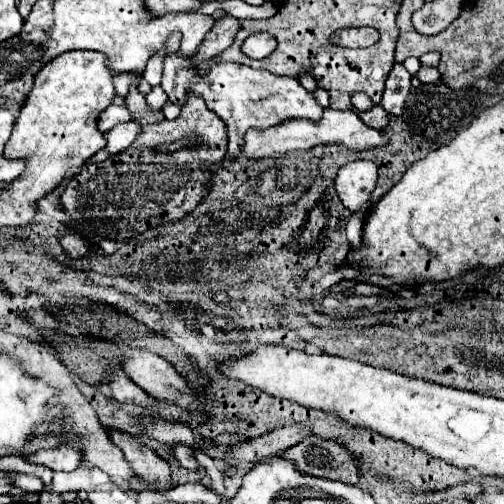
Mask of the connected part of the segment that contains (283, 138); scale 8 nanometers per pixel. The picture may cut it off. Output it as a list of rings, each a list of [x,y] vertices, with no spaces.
[[[324,109],[324,117],[320,123],[308,121],[308,119],[292,119],[286,121],[282,125],[270,127],[266,131],[248,131],[246,133],[246,143],[242,153],[248,159],[254,157],[278,157],[284,155],[286,151],[296,151],[296,149],[312,149],[316,145],[344,145],[350,151],[370,151],[376,147],[384,147],[388,143],[388,139],[384,139],[384,135],[368,125],[364,125],[364,121],[358,119],[356,111],[336,111],[336,109]]]

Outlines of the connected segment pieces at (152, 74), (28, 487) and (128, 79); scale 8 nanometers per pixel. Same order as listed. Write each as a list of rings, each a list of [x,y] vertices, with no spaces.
[[[150,61],[148,63],[148,69],[144,71],[144,79],[152,85],[152,87],[156,87],[158,83],[160,83],[160,75],[162,75],[162,65],[158,65],[158,61]]]
[[[18,475],[18,477],[10,477],[16,487],[20,487],[22,491],[28,491],[28,493],[42,493],[44,491],[44,483],[38,479],[38,477],[32,477],[32,475]]]
[[[120,73],[114,77],[114,87],[116,87],[116,95],[118,97],[126,97],[128,89],[130,89],[130,83],[132,83],[132,75],[130,73]]]

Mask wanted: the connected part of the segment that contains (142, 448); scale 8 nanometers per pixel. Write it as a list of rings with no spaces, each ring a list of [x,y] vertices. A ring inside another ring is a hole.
[[[108,429],[108,435],[112,443],[122,449],[136,475],[140,475],[144,481],[158,483],[162,481],[160,475],[170,475],[168,463],[162,457],[158,457],[150,447],[146,447],[138,437],[126,435],[120,429]]]

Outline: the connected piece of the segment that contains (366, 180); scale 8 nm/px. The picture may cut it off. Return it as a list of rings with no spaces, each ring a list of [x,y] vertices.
[[[372,161],[346,163],[338,171],[334,187],[338,191],[338,199],[348,211],[360,211],[362,205],[370,201],[376,187],[376,165]]]

